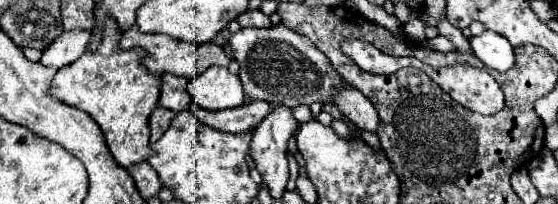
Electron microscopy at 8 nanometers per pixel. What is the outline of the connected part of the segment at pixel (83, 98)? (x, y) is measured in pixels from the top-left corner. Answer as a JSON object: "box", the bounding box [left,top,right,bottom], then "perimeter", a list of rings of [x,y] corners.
{"box":[49,19,159,169],"perimeter":[[[109,19],[109,23],[105,23],[103,39],[101,39],[99,47],[95,49],[95,53],[85,51],[75,63],[61,67],[51,83],[49,93],[51,93],[51,97],[89,113],[99,123],[101,131],[105,133],[109,151],[115,157],[115,161],[121,167],[129,169],[129,167],[149,159],[149,151],[151,151],[151,147],[149,147],[149,117],[151,117],[153,109],[157,107],[157,99],[159,99],[159,75],[151,75],[141,65],[141,59],[145,55],[145,51],[141,47],[133,47],[129,51],[119,49],[119,45],[117,45],[119,37],[121,37],[121,33],[119,33],[117,23],[113,23],[113,19]]]}

